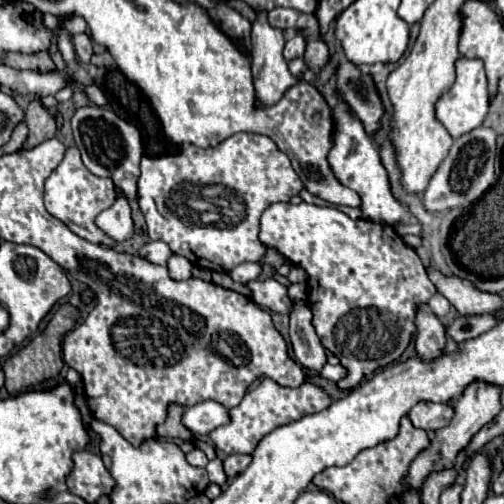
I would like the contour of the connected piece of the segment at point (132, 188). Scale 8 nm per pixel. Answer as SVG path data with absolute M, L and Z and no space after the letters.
M86 105L76 109L70 125L72 125L76 147L82 153L82 163L88 167L88 171L98 177L112 179L114 185L128 199L136 199L136 179L140 175L138 165L142 157L140 131L132 123L120 119L114 111L98 107L98 105Z

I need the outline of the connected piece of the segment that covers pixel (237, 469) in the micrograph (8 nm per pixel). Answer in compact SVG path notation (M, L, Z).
M228 455L224 459L224 473L226 473L226 477L230 477L230 479L236 477L238 473L242 473L250 465L250 461L252 461L250 455Z

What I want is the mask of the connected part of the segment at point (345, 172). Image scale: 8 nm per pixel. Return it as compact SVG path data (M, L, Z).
M340 101L332 111L334 111L334 119L338 121L336 123L336 135L334 135L334 147L328 155L332 171L336 171L336 177L340 179L340 183L344 183L346 187L354 189L360 195L360 199L362 199L360 209L362 209L364 219L372 219L374 223L386 223L386 225L394 225L394 223L402 221L402 217L408 215L410 211L404 203L400 203L392 195L388 173L380 161L376 147L372 145L370 137L366 135L362 123Z

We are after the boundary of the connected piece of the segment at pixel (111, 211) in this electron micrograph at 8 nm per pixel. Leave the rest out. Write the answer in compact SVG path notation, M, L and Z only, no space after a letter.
M120 195L112 207L102 211L96 217L96 225L116 243L130 239L134 233L134 227L132 227L132 217L130 217L130 207L126 197Z

